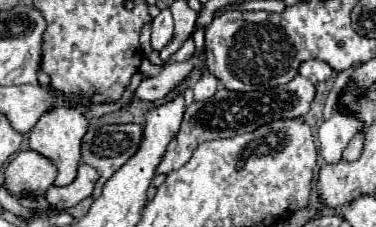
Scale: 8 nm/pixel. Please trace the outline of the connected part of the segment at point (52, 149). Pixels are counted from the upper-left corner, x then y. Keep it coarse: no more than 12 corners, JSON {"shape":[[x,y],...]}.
{"shape":[[55,105],[29,133],[29,147],[59,167],[77,175],[89,119]]}

